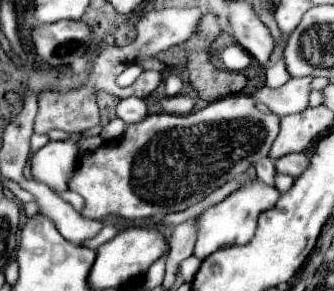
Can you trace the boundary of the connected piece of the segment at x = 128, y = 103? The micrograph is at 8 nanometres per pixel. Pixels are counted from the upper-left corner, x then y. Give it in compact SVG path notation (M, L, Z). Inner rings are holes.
M131 96L131 98L121 100L119 106L117 106L117 116L123 118L127 124L135 124L135 122L147 118L147 114L149 114L147 102L143 98Z

